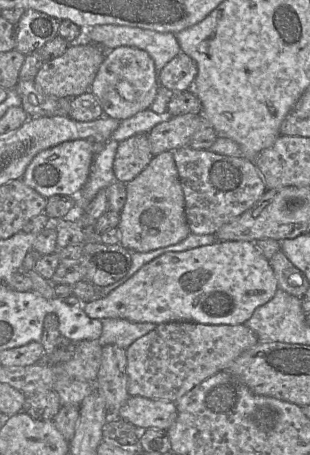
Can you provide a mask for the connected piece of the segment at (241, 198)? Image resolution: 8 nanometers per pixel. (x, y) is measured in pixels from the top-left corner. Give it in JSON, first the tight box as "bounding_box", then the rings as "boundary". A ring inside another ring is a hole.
{"bounding_box":[172,146,267,234],"boundary":[[[189,146],[172,151],[185,200],[190,232],[215,234],[221,227],[251,208],[267,190],[252,160],[231,157]]]}

